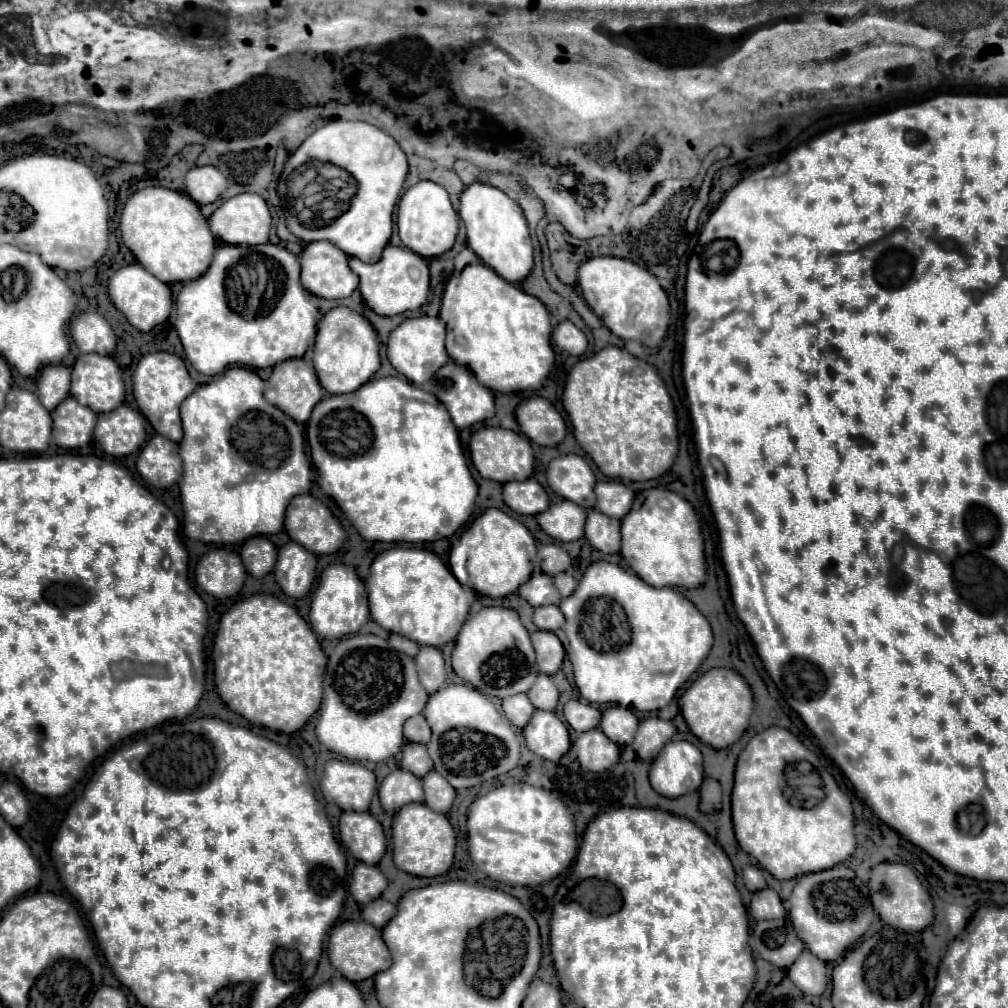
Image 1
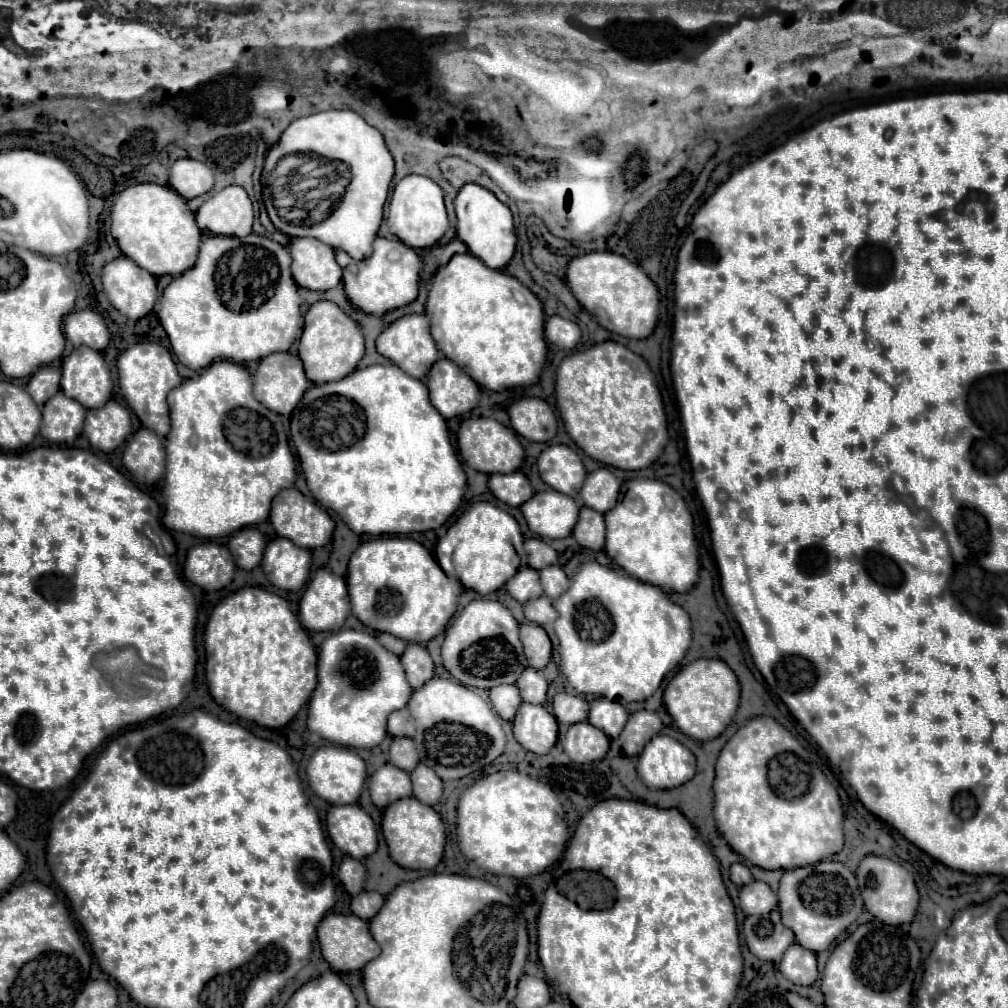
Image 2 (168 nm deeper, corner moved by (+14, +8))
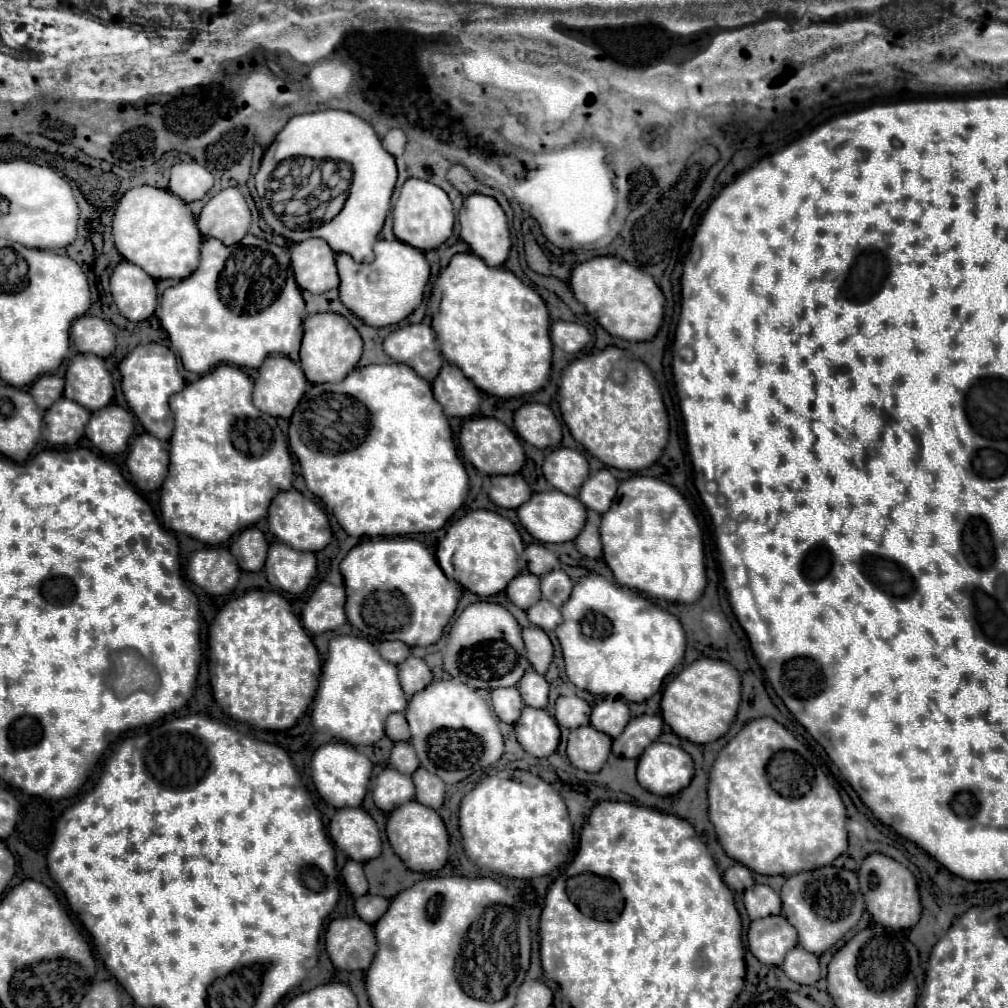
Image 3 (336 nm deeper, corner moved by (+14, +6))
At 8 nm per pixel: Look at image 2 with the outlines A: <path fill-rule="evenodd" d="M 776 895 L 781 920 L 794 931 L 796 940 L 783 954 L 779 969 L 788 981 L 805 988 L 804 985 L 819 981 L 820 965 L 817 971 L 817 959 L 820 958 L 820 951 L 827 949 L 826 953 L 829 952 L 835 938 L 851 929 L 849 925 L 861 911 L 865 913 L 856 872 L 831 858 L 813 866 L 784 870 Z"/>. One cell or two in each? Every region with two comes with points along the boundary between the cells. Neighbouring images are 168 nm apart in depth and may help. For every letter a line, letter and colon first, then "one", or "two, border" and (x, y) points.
A: two, border (795, 942), (798, 942), (804, 948), (813, 950), (818, 955)

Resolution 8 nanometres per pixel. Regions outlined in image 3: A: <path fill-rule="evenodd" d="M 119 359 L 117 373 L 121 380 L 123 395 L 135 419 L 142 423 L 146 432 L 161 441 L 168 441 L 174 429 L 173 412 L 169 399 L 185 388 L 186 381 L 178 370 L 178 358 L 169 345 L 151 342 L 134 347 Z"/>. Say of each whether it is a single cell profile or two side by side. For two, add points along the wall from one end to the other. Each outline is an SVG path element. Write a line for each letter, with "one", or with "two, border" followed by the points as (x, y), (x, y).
A: one

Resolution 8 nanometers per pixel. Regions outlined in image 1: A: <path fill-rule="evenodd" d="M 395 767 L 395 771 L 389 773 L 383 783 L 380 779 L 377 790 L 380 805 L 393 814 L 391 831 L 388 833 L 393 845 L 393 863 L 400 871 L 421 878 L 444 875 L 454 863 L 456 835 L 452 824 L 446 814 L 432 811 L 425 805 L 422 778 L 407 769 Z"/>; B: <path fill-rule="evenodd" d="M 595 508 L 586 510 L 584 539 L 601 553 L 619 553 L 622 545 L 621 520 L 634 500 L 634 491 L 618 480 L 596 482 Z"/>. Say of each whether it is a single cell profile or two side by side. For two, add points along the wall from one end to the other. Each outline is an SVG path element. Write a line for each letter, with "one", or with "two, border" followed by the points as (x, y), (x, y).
A: two, border (423, 802), (408, 802), (393, 815)
B: two, border (595, 508), (608, 515), (620, 520)

